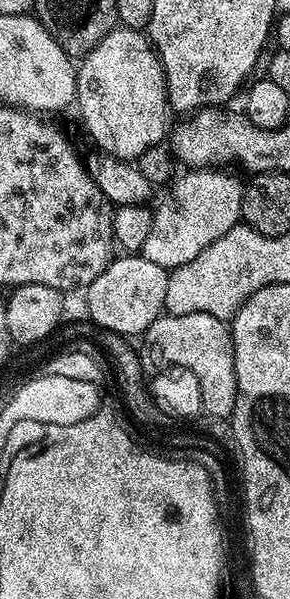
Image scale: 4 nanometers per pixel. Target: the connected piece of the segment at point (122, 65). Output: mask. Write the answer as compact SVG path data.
M116 27L97 47L93 47L81 58L75 74L75 101L83 116L83 125L95 140L100 154L134 162L149 147L164 144L169 133L169 106L167 103L167 81L163 77L163 65L150 40L138 29Z

